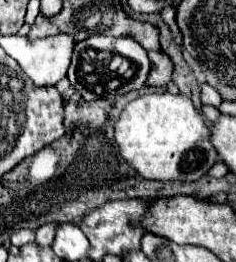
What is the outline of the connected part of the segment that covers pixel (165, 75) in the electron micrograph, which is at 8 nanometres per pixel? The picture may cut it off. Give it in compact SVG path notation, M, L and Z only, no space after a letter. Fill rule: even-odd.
M148 51L148 57L152 61L152 69L150 69L150 77L148 77L148 85L154 85L154 87L162 87L162 85L168 85L170 83L170 77L172 77L172 61L168 55L164 55L162 51L154 53L154 51Z

